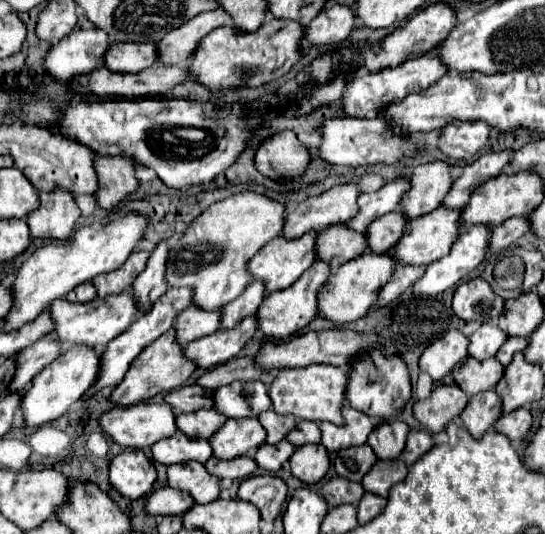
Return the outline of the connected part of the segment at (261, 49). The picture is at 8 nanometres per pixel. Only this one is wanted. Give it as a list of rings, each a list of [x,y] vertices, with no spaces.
[[[267,19],[257,31],[231,31],[231,25],[223,25],[207,35],[197,53],[193,63],[187,67],[189,79],[203,83],[209,89],[229,89],[229,87],[261,87],[263,83],[277,81],[279,77],[287,75],[303,57],[299,51],[301,39],[305,35],[305,27],[289,21],[289,19]]]

